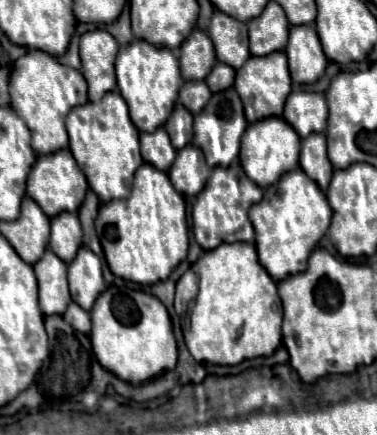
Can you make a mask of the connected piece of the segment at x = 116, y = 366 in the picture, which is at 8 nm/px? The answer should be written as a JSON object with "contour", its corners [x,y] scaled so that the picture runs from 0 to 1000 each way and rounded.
{"contour":[[[284,657],[241,713],[241,786],[263,837],[342,883],[379,883],[469,837],[469,786],[443,708],[395,671]]]}

